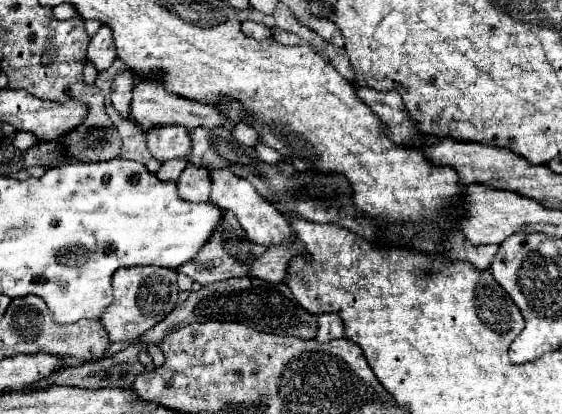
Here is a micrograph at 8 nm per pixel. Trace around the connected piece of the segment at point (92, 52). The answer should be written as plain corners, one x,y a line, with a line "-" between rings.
101,27
97,31
97,35
89,41
87,47
87,61
95,65
95,69
107,71
111,67
115,59
115,51
113,51
113,37
109,35
109,27

